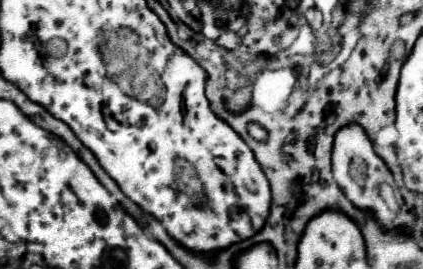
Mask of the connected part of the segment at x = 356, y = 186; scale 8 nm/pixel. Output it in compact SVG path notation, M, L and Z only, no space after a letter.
M349 123L345 127L341 127L337 133L335 133L335 139L333 139L333 155L331 155L331 167L333 167L333 179L339 183L339 187L343 189L343 193L349 197L349 201L355 205L355 207L361 207L361 209L371 209L375 219L379 221L379 225L383 229L403 229L403 203L399 199L395 199L393 203L387 203L381 193L379 193L379 185L381 183L387 183L395 189L397 193L397 187L395 187L395 181L391 177L391 171L387 169L387 165L383 163L383 159L377 157L375 149L373 149L373 143L371 139L367 137L367 133L363 131L361 125L357 123Z

